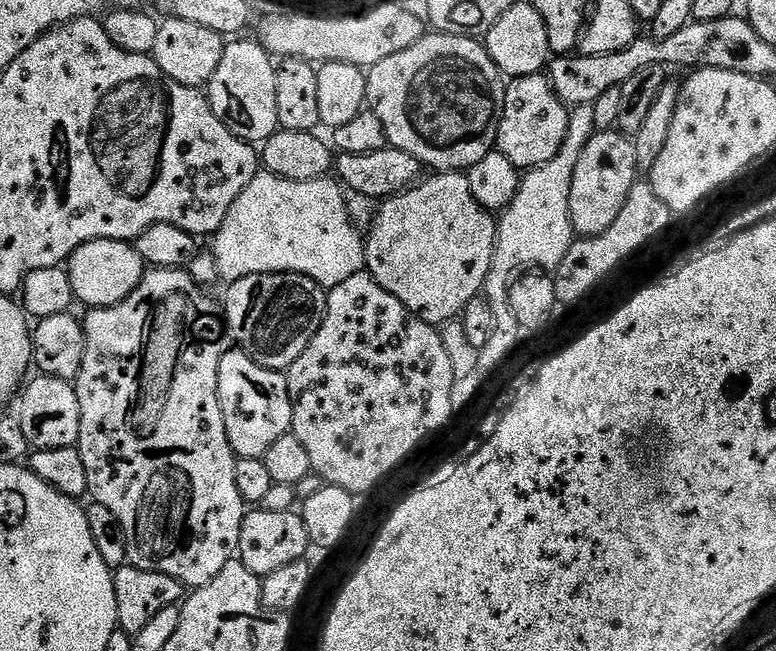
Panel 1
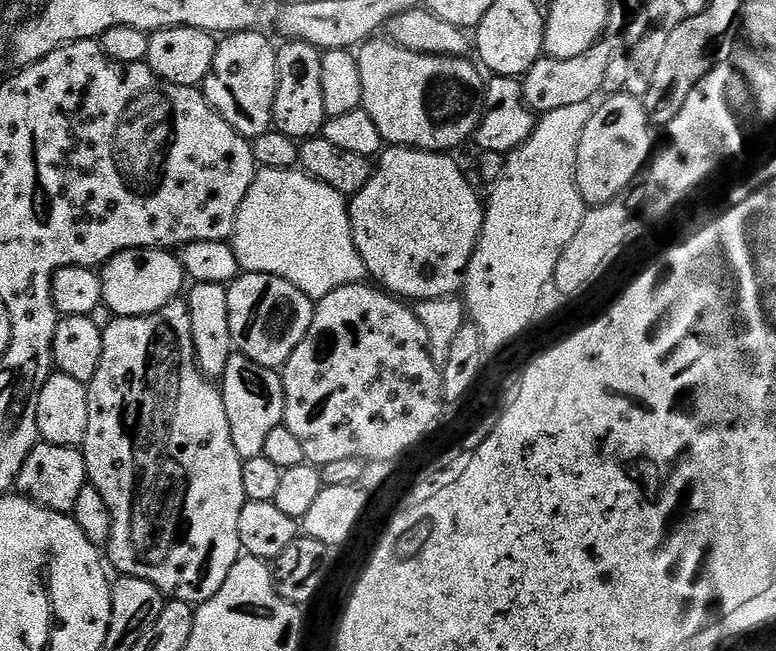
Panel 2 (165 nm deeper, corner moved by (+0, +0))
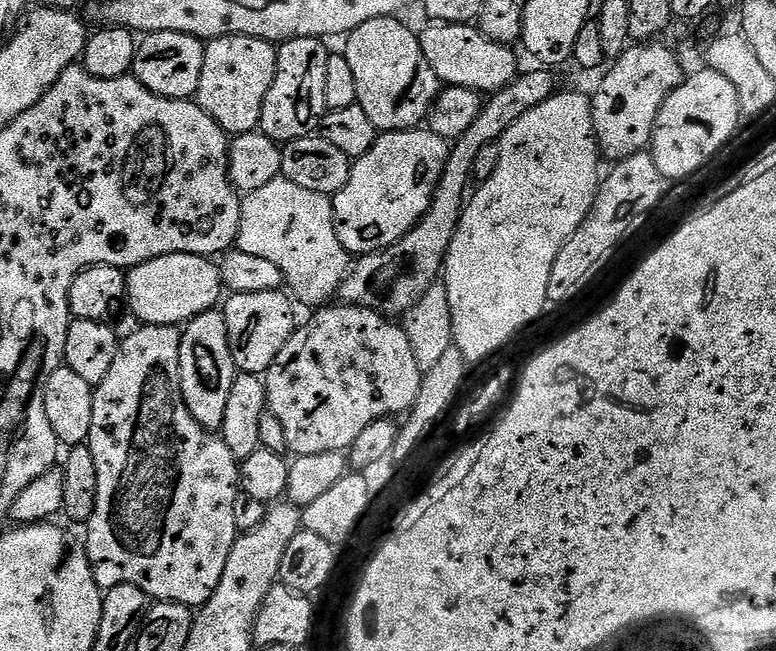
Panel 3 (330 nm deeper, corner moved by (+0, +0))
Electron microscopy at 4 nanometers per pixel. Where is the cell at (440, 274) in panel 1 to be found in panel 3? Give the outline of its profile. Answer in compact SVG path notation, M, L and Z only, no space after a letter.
M423 127L377 135L374 146L353 163L346 186L331 197L334 230L349 254L359 258L389 248L428 213L449 147L449 141Z

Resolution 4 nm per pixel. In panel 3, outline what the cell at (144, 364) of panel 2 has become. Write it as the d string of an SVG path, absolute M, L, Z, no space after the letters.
M146 324L137 329L137 332L130 333L128 337L125 335L121 339L120 349L117 356L114 357L110 371L106 374L106 378L102 378L102 382L95 385L94 388L94 419L90 421L90 434L86 446L90 454L94 454L94 466L98 470L98 498L94 502L94 514L88 519L86 525L88 561L92 564L92 573L101 590L129 584L138 586L138 590L142 590L153 601L187 604L189 608L196 610L218 590L218 582L222 582L222 570L226 570L230 550L238 535L234 522L234 502L242 494L238 462L250 458L250 454L254 454L254 450L261 447L258 430L262 426L262 418L268 408L268 392L264 389L264 380L260 376L249 372L240 372L236 375L231 387L230 398L227 399L225 420L219 428L219 431L224 434L224 440L219 440L219 435L215 431L208 431L195 420L184 401L183 390L180 389L179 370L181 329L171 324Z

